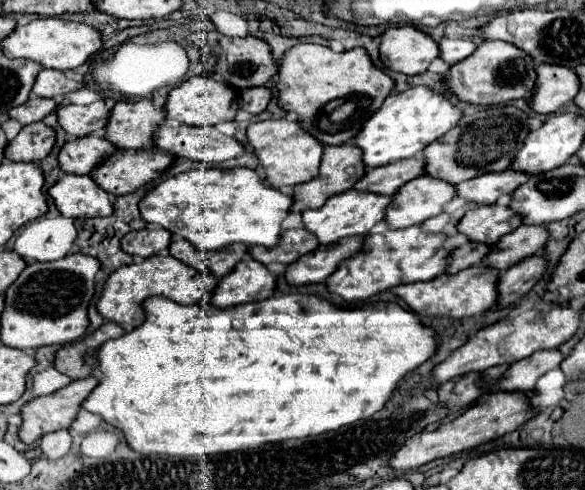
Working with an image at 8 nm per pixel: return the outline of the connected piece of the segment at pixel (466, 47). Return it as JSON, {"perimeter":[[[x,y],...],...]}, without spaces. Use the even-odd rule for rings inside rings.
{"perimeter":[[[441,38],[439,40],[439,58],[445,60],[447,64],[455,64],[455,62],[467,58],[475,48],[477,48],[477,44],[467,38],[459,38],[459,40]]]}

